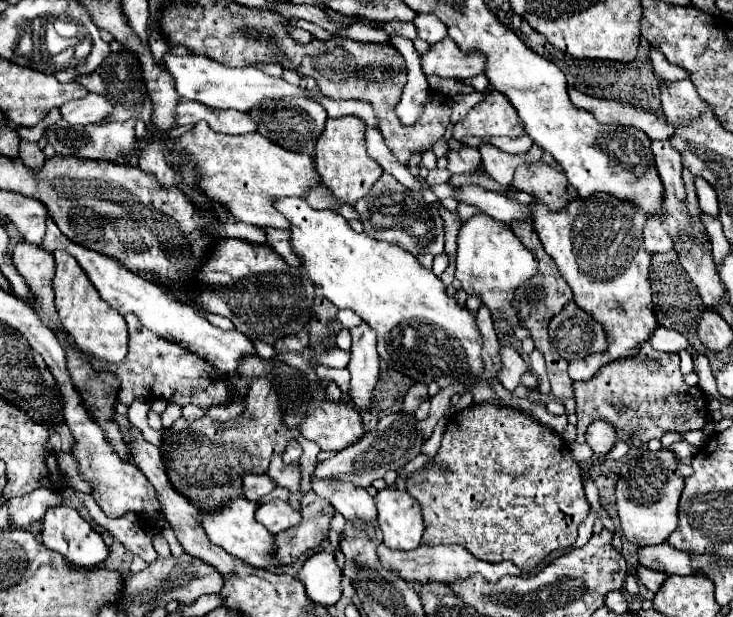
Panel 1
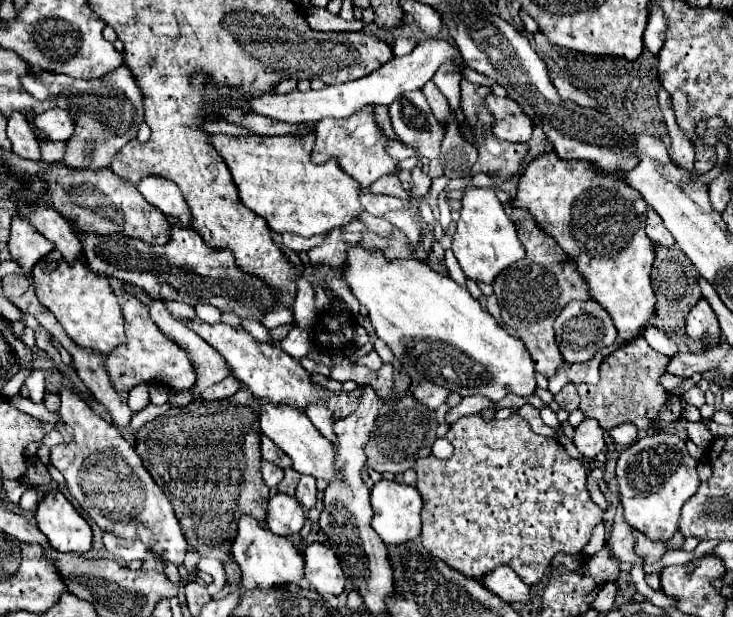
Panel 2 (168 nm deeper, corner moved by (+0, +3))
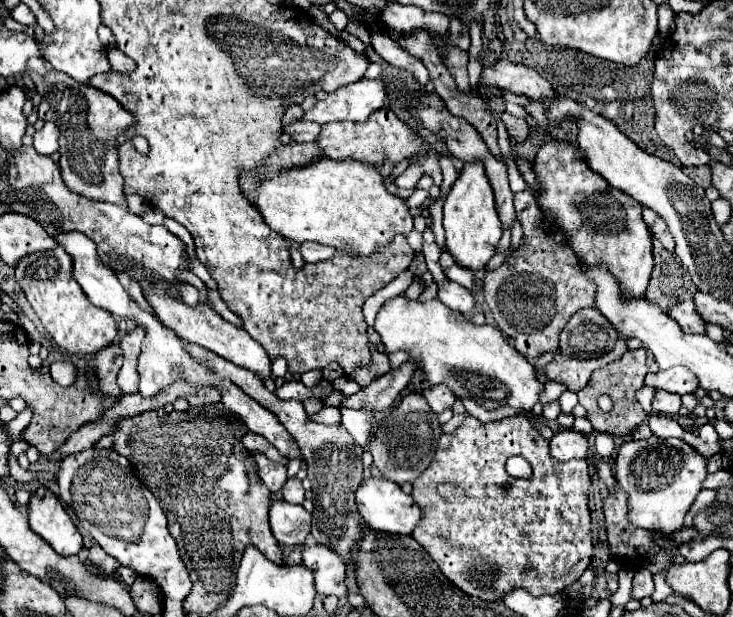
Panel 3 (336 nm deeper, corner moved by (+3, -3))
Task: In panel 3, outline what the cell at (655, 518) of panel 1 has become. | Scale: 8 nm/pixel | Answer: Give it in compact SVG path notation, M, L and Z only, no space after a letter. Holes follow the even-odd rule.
M651 436L647 440L631 440L625 442L615 456L615 478L629 496L629 522L653 532L671 534L683 526L685 514L695 502L705 476L707 476L707 460L679 438L661 440L657 436Z

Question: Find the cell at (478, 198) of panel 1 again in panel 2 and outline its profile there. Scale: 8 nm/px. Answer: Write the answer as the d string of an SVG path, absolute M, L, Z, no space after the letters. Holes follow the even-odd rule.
M414 168L412 170L412 192L414 192L414 198L422 198L428 188L430 188L430 176L424 174L420 168Z

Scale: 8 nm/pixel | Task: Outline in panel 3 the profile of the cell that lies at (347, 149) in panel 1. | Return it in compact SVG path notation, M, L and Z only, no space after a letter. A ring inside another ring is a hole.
M381 108L381 110L373 112L365 122L323 124L317 144L321 146L321 150L325 152L327 158L333 158L333 160L353 158L353 160L361 160L367 164L383 164L385 160L399 164L405 158L409 158L413 152L417 152L417 148L419 148L417 136L413 136L409 132L407 124L403 124L391 108Z

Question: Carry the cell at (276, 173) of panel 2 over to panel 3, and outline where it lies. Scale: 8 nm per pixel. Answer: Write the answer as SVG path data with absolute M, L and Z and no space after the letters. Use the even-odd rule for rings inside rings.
M321 156L317 164L305 168L289 168L273 176L261 178L257 170L245 172L239 186L249 204L261 212L265 224L283 238L303 244L319 242L333 248L345 248L359 254L371 254L377 246L385 246L395 234L409 234L413 218L405 202L387 192L379 166L359 160L329 160Z

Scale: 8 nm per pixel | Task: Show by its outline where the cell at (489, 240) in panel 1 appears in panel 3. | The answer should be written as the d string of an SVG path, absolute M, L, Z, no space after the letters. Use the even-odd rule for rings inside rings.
M465 164L459 178L455 180L445 206L443 206L443 228L447 234L447 252L455 258L455 262L469 270L487 268L489 260L497 252L497 244L501 240L501 220L497 220L493 190L485 176L483 164Z

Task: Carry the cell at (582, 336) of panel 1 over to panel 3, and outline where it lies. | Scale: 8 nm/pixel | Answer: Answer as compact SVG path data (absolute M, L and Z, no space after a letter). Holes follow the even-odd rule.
M597 308L577 310L559 336L559 352L567 358L597 358L613 350L617 330Z

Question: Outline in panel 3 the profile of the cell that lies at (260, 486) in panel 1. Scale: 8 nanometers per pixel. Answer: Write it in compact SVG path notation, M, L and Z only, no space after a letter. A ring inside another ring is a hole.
M253 454L255 462L257 462L257 474L261 476L263 484L271 490L271 492L277 492L283 488L285 480L287 480L287 468L281 466L281 464L275 464L271 460L267 460L265 454Z

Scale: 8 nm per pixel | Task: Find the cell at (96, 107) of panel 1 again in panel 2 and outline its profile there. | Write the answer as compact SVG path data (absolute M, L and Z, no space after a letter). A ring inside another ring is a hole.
M50 108L34 118L34 126L44 132L46 140L58 142L58 140L68 140L74 132L74 122L72 116L66 114L62 108Z

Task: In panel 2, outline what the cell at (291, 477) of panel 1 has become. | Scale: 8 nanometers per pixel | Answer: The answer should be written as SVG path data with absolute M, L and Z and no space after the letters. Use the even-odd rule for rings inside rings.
M264 434L260 436L260 448L262 448L262 458L280 464L280 468L288 468L292 464L292 462L288 462L288 456L270 438L266 438Z

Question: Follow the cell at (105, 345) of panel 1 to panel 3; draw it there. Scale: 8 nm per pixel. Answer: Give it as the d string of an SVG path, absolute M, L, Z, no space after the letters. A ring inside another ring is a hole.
M63 248L43 250L29 254L19 260L15 266L15 278L25 292L35 314L43 322L45 330L57 342L57 346L69 354L95 354L105 346L117 340L117 322L115 318L89 302L83 288L71 276L71 258Z

